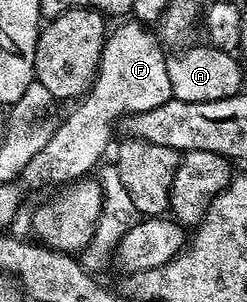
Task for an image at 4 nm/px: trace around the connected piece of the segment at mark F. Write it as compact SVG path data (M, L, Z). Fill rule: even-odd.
M128 18L119 24L105 38L92 89L75 105L77 107L70 116L59 123L44 150L25 167L24 172L34 183L44 182L49 176L83 177L80 175L86 173L94 160L100 159L105 152L117 120L152 111L172 98L168 60L164 58L165 51L157 35L137 18Z

